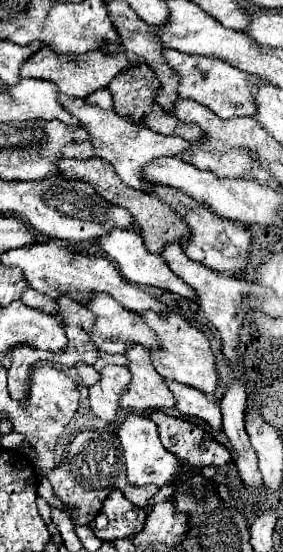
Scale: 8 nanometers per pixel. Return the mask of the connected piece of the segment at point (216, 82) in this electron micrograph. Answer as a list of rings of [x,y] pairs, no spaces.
[[[164,49],[164,59],[166,59],[166,65],[172,67],[172,71],[176,71],[176,75],[180,77],[178,97],[194,99],[196,103],[200,103],[206,109],[210,109],[212,113],[216,113],[220,119],[254,115],[256,109],[254,109],[252,89],[256,83],[266,83],[264,79],[254,77],[246,71],[240,71],[214,57],[196,57],[196,55],[178,53],[174,49]]]

